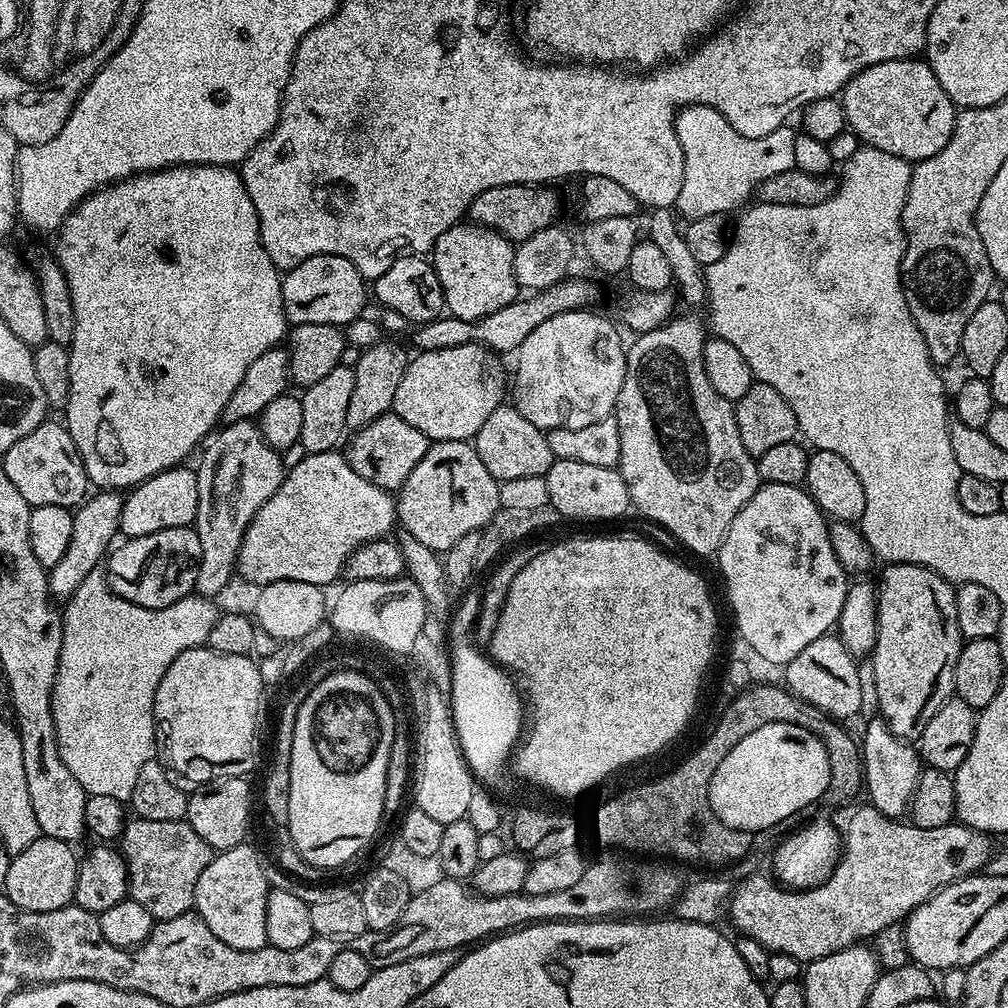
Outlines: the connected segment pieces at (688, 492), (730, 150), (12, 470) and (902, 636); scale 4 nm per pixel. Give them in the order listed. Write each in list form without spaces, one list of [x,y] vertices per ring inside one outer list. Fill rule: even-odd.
[[[680,316],[668,321],[668,323],[658,326],[649,332],[639,333],[635,337],[636,341],[627,349],[627,360],[625,362],[625,381],[622,382],[621,393],[618,394],[614,415],[618,422],[618,438],[622,438],[622,454],[618,470],[626,482],[628,498],[633,509],[637,508],[648,520],[653,520],[656,524],[661,524],[670,535],[676,540],[681,540],[690,551],[696,556],[715,557],[720,551],[720,543],[724,540],[724,535],[730,530],[730,522],[754,498],[756,489],[760,487],[762,481],[756,469],[756,460],[742,446],[742,438],[738,434],[738,422],[736,421],[736,410],[733,401],[722,398],[718,390],[710,382],[706,374],[706,362],[704,361],[704,341],[706,339],[706,324],[703,319],[696,316]]]
[[[687,104],[676,114],[676,133],[684,155],[684,177],[675,211],[685,221],[690,221],[706,218],[708,214],[732,214],[747,205],[756,187],[766,182],[766,178],[774,178],[774,174],[796,167],[794,142],[797,133],[790,129],[788,126],[779,128],[774,134],[766,134],[766,138],[746,138],[738,134],[718,110]]]
[[[52,418],[45,419],[43,424],[39,424],[26,438],[14,442],[10,450],[3,453],[2,467],[6,470],[6,478],[14,482],[14,487],[26,502],[33,508],[38,506],[62,506],[72,510],[84,503],[90,492],[88,475],[84,469],[84,459],[80,457],[80,451],[76,448],[74,438],[69,434],[67,427],[63,423],[55,424]]]
[[[912,563],[888,564],[885,569],[880,578],[881,584],[878,584],[877,589],[876,640],[875,646],[870,654],[874,692],[876,694],[878,708],[881,712],[879,712],[879,715],[887,728],[901,740],[912,742],[919,739],[923,727],[930,722],[930,718],[934,716],[938,707],[953,697],[956,686],[954,682],[954,670],[957,669],[958,654],[961,653],[964,639],[961,634],[961,628],[958,626],[955,587],[949,581],[942,579],[940,575],[926,567]]]

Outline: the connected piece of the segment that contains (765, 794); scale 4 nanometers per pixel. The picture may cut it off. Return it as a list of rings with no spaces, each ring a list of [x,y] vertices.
[[[775,720],[754,730],[718,762],[718,770],[714,770],[714,778],[710,778],[710,806],[716,817],[728,828],[737,828],[743,832],[758,833],[763,828],[772,828],[783,820],[791,818],[795,812],[808,808],[812,803],[823,801],[824,791],[832,777],[832,767],[826,746],[810,730],[797,724],[787,724]]]

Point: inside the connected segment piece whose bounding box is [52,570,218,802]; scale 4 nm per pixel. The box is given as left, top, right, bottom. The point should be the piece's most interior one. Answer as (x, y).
(114, 652)

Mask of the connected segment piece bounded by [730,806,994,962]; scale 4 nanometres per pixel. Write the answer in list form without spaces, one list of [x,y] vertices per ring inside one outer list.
[[[871,806],[858,809],[848,820],[848,832],[846,828],[846,839],[843,841],[843,855],[840,861],[838,861],[836,869],[834,869],[832,876],[829,877],[824,884],[820,884],[815,888],[806,889],[804,891],[793,891],[783,886],[777,886],[768,876],[769,881],[764,876],[746,877],[741,884],[737,883],[735,885],[732,893],[730,921],[732,920],[733,926],[737,928],[735,931],[739,933],[739,935],[749,936],[758,942],[762,942],[762,946],[766,946],[771,953],[781,952],[782,954],[790,954],[790,958],[798,958],[802,962],[811,962],[818,958],[826,958],[826,954],[834,954],[838,950],[846,950],[847,948],[853,948],[858,943],[871,941],[882,930],[886,930],[886,926],[900,924],[907,920],[908,915],[911,914],[914,909],[918,906],[922,906],[922,902],[929,900],[935,892],[942,890],[947,884],[953,884],[955,880],[960,880],[963,876],[977,875],[994,855],[994,847],[992,848],[993,837],[989,835],[989,833],[968,828],[959,822],[953,822],[946,826],[934,826],[934,830],[920,828],[917,824],[911,822],[905,822],[905,824],[903,824],[904,822],[903,819],[882,814],[879,810]]]

